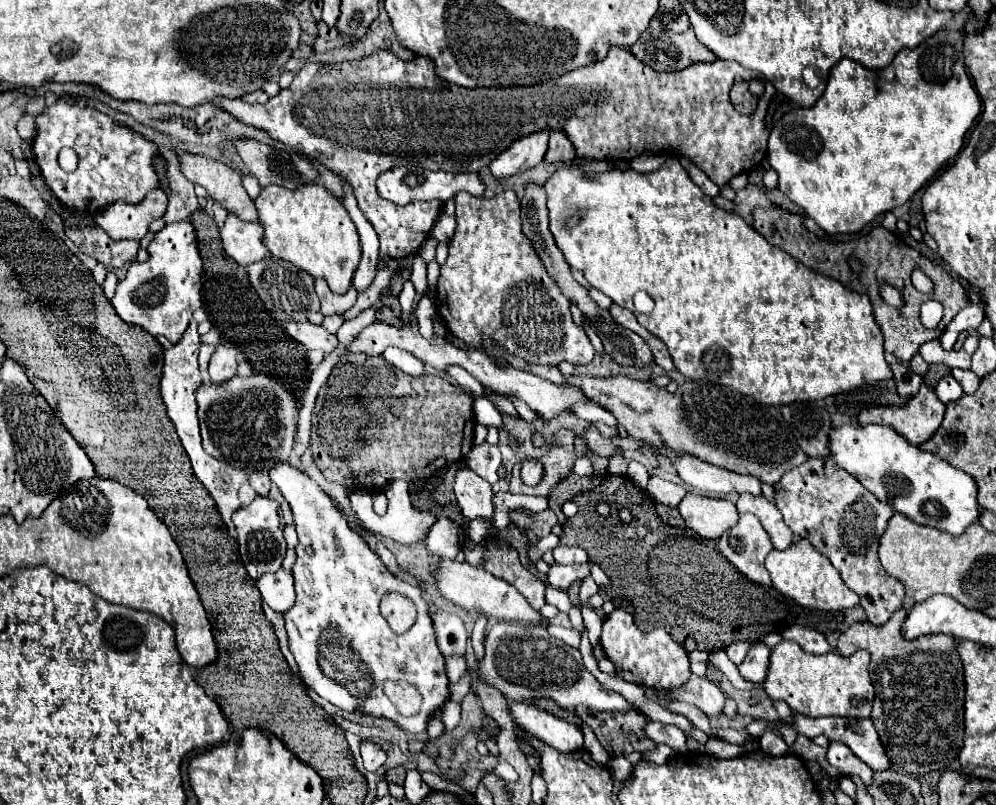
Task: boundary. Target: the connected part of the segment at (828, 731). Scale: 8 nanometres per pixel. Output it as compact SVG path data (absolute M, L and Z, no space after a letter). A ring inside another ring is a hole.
M792 712L792 720L784 722L784 724L810 740L814 736L822 734L828 740L844 742L872 770L884 770L890 764L870 718L860 720L860 718L834 718L834 716L830 716L830 718L816 718L814 720L810 716L802 716L798 712Z

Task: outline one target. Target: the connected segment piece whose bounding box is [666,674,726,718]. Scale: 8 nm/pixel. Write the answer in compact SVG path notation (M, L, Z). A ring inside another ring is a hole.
M692 674L690 680L686 684L682 684L680 688L666 690L666 692L678 702L688 702L688 704L698 706L710 718L714 718L722 712L722 706L726 700L726 696L722 694L722 690L716 684L712 684L710 680L696 676L696 674Z

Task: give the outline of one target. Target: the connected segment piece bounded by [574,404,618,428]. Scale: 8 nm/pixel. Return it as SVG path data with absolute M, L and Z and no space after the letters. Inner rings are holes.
M582 404L582 408L578 408L578 412L574 412L574 414L582 420L588 420L588 422L602 422L610 428L618 428L616 416L612 416L610 412L606 412L598 404Z

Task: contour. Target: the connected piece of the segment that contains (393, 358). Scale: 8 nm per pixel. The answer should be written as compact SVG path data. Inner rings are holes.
M388 346L382 356L384 356L392 366L398 366L402 372L406 372L406 374L410 374L410 376L414 376L414 378L420 378L420 376L426 374L424 364L422 364L418 358L410 356L408 352L404 352L404 350L396 348L396 346Z

